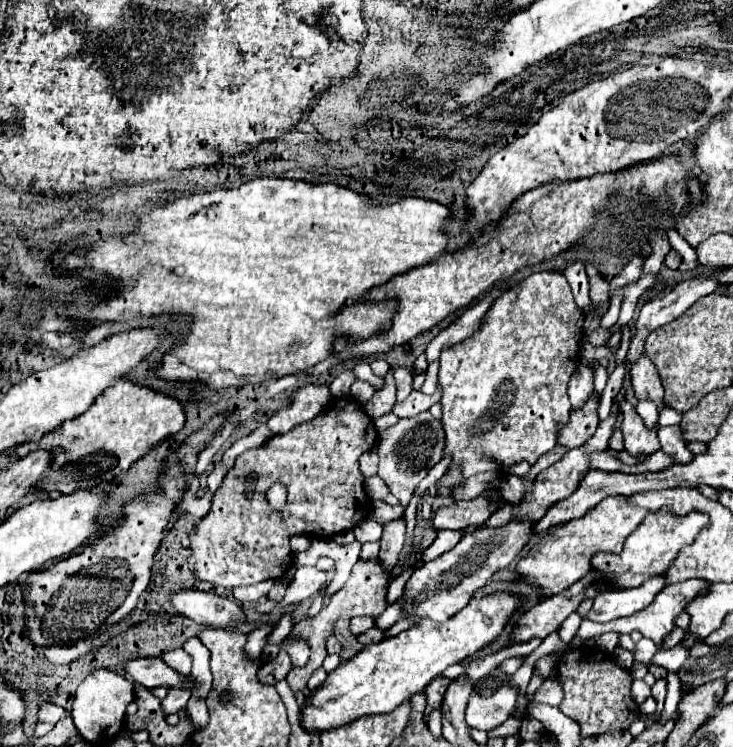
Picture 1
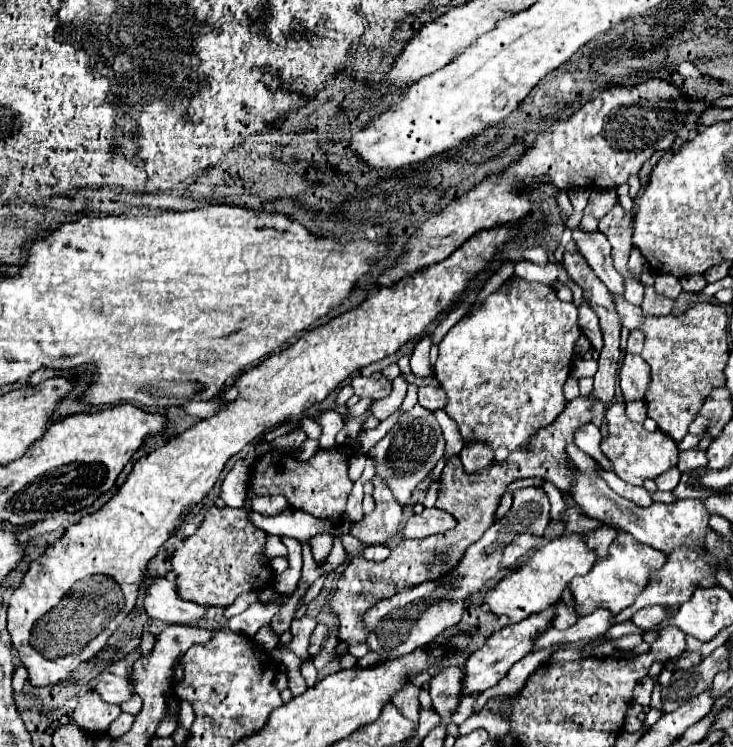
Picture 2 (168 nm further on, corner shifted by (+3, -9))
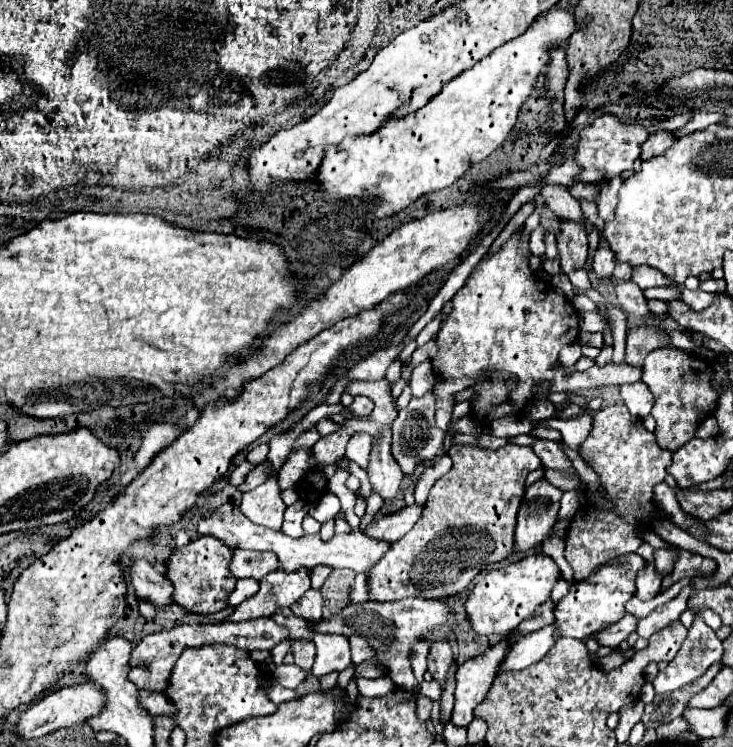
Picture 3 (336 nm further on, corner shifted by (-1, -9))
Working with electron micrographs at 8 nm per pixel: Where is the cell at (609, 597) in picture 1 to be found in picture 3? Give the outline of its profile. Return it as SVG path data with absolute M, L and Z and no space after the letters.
M549 625L547 629L539 629L515 639L515 643L507 651L507 657L501 661L499 671L511 671L511 669L521 671L533 665L547 653L547 649L551 649L553 641L557 639L559 637L555 637L555 625Z

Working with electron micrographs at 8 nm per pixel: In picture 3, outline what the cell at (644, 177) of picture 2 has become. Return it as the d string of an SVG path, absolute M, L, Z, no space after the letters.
M657 131L655 135L649 135L647 141L641 145L641 161L647 161L647 159L661 155L673 143L675 143L675 139L673 139L671 131Z

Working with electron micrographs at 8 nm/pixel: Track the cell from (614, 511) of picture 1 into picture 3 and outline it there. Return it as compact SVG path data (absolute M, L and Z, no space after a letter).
M529 555L519 559L517 563L511 563L501 569L489 571L483 579L475 583L471 589L467 601L465 601L465 613L471 621L471 627L477 635L487 637L503 637L515 629L521 621L531 617L537 605L545 603L551 595L553 585L559 579L559 569L555 561L547 555Z

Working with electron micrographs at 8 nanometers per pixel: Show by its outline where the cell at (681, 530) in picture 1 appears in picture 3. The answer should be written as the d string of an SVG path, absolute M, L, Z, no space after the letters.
M629 553L623 557L617 557L615 561L609 561L607 565L599 567L593 575L591 581L589 577L583 581L575 581L569 587L569 593L555 605L555 627L559 637L575 637L575 639L585 639L603 625L609 625L611 621L619 621L619 617L625 615L625 603L633 597L635 593L635 577L637 571L645 567L645 561L637 553Z

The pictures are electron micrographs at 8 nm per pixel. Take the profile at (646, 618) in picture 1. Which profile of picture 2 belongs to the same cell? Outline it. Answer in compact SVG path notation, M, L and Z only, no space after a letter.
M653 605L653 607L645 607L639 609L633 615L633 623L641 629L641 631L651 631L655 629L659 623L663 623L669 617L669 609L663 605Z

